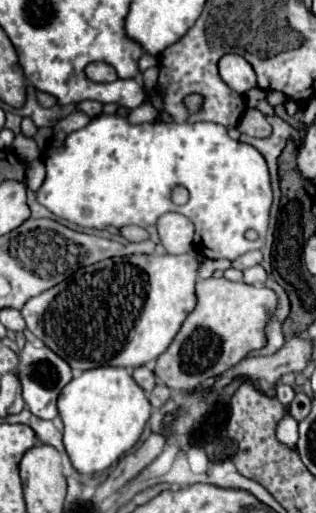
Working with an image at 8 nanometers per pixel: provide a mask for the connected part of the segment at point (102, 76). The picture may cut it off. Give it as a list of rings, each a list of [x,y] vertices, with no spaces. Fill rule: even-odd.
[[[90,63],[90,65],[86,65],[84,71],[86,71],[86,77],[96,83],[108,83],[108,81],[118,79],[114,67],[110,67],[108,63]]]

